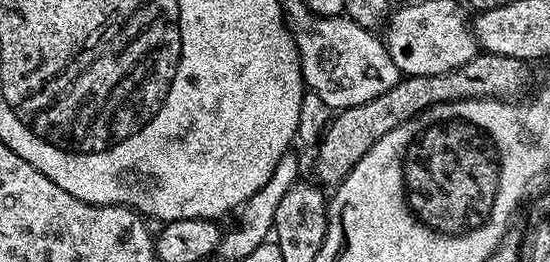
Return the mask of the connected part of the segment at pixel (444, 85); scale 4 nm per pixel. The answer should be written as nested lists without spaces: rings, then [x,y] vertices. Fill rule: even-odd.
[[[479,53],[472,57],[472,61],[460,65],[456,69],[448,69],[448,73],[408,75],[399,78],[398,83],[392,85],[392,89],[388,89],[386,93],[381,93],[380,97],[375,97],[360,105],[352,105],[351,108],[339,110],[331,118],[329,126],[323,132],[322,138],[318,140],[316,146],[318,156],[314,159],[314,171],[318,174],[319,180],[317,179],[317,182],[322,185],[343,183],[350,170],[360,161],[360,157],[364,157],[364,153],[368,153],[368,149],[372,149],[372,145],[376,145],[376,141],[380,141],[380,137],[392,133],[392,129],[396,129],[396,125],[404,125],[404,121],[415,118],[419,113],[429,111],[438,103],[455,103],[461,99],[505,99],[514,101],[525,96],[522,94],[525,93],[526,86],[530,83],[530,67],[531,64],[524,59]]]

